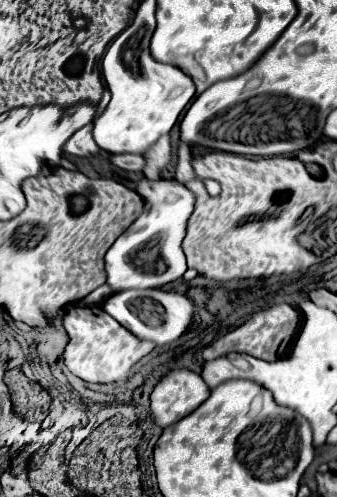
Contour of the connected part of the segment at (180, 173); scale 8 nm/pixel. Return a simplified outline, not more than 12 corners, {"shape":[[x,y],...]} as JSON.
{"shape":[[178,144],[175,179],[186,183],[195,178],[191,150]]}

